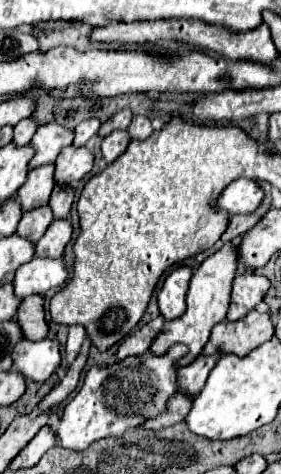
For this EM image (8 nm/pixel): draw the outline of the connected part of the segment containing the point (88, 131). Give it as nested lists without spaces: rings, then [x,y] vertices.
[[[90,118],[90,120],[84,120],[80,122],[76,128],[74,128],[74,146],[86,146],[96,134],[98,134],[98,128],[100,128],[100,120],[98,118]]]

